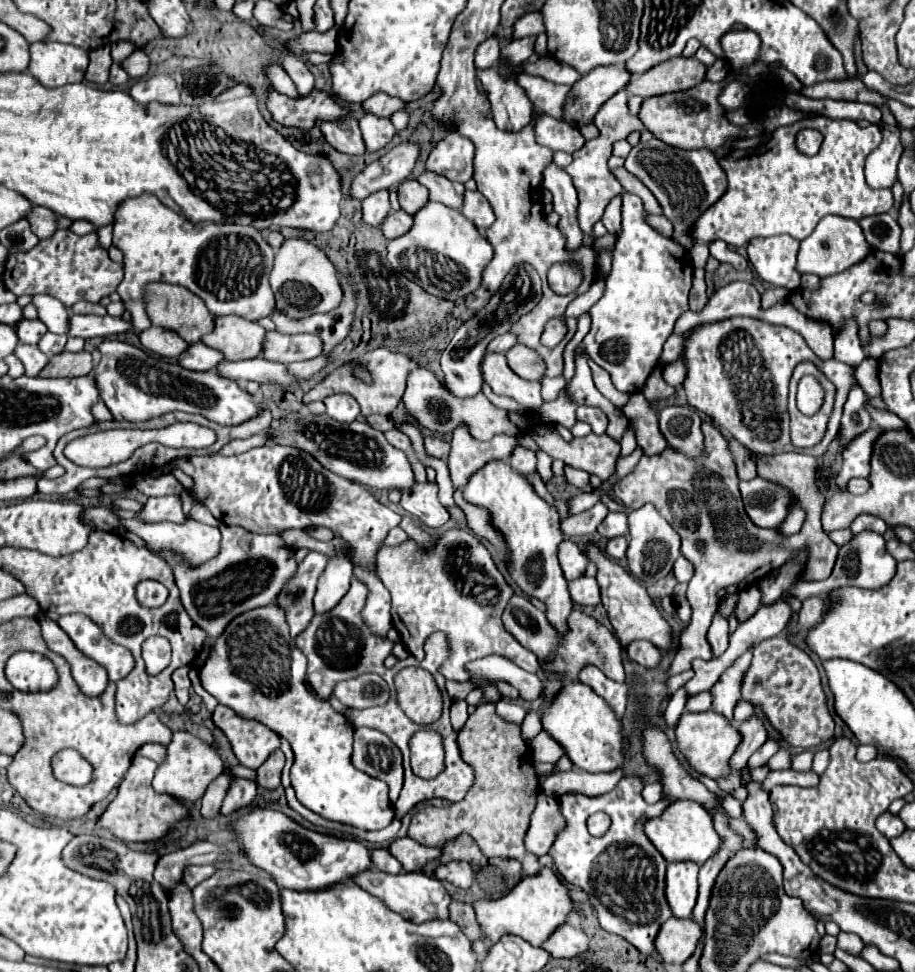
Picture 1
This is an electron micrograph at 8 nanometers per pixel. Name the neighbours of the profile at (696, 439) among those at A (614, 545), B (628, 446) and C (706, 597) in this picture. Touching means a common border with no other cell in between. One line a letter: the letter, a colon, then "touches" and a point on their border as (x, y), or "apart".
A: apart
B: apart
C: touches (703, 442)

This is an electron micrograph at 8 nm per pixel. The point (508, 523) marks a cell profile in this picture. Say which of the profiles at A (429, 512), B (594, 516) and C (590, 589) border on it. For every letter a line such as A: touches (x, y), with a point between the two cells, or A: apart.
A: apart
B: touches (561, 530)
C: touches (570, 594)

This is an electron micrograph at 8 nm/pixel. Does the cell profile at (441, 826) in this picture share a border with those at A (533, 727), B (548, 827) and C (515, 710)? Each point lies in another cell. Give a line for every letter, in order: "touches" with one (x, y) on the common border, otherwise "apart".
A: touches (521, 734)
B: touches (528, 828)
C: touches (503, 717)

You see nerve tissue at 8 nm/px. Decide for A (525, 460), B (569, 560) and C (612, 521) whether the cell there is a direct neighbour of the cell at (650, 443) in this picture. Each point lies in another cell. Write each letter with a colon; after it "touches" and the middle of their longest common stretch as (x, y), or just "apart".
A: apart
B: apart
C: apart

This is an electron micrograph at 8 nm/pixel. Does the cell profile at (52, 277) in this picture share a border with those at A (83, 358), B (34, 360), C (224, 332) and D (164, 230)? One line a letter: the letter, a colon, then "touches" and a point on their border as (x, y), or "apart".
A: apart
B: apart
C: apart
D: touches (122, 277)

